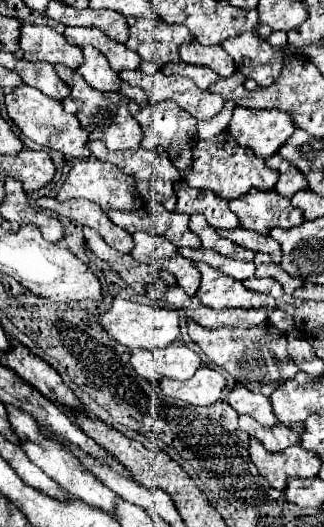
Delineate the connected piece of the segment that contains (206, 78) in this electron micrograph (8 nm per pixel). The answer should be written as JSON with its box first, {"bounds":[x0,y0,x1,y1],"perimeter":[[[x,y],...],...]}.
{"bounds":[163,61,219,89],"perimeter":[[[177,61],[177,63],[167,63],[163,69],[167,69],[169,73],[179,73],[179,75],[191,77],[199,89],[209,89],[209,85],[219,81],[219,75],[205,65],[189,65],[189,63]]]}

